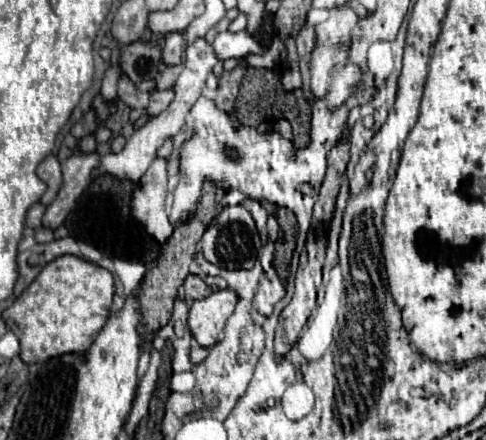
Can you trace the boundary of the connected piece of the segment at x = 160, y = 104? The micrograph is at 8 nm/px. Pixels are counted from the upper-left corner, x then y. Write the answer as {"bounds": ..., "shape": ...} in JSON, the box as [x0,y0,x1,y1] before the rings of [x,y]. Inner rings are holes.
{"bounds":[148,89,174,115],"shape":[[[166,89],[166,91],[154,91],[152,95],[150,95],[150,105],[148,105],[148,113],[150,115],[158,115],[158,113],[162,113],[168,105],[170,105],[170,101],[174,99],[174,89]]]}

